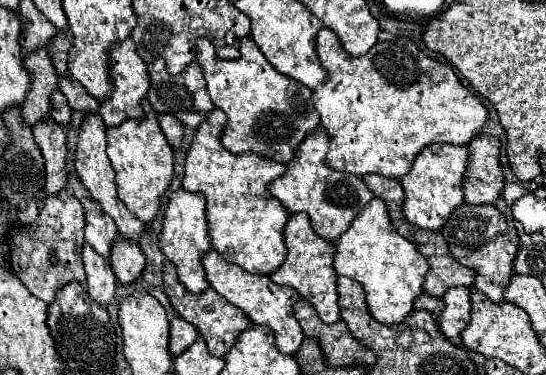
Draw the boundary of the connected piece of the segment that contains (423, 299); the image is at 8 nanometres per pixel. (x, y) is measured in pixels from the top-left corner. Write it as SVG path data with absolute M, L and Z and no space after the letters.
M422 294L422 296L418 296L418 302L416 302L416 306L414 306L416 310L428 310L428 312L432 312L434 316L438 316L438 314L442 314L442 310L446 308L446 304L444 304L444 300L442 298L438 298L438 296L430 296L430 294Z

